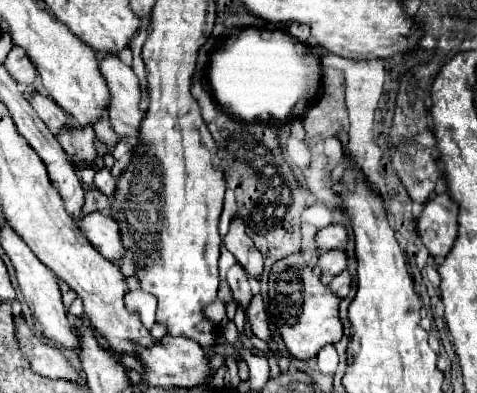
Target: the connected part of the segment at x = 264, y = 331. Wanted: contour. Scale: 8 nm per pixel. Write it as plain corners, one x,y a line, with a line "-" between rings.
254,294
254,298
250,300
250,306
246,308
246,318
250,322
252,332
262,338
262,340
270,340
270,328
268,328
268,320
266,320
266,312
264,312
264,302
260,294

